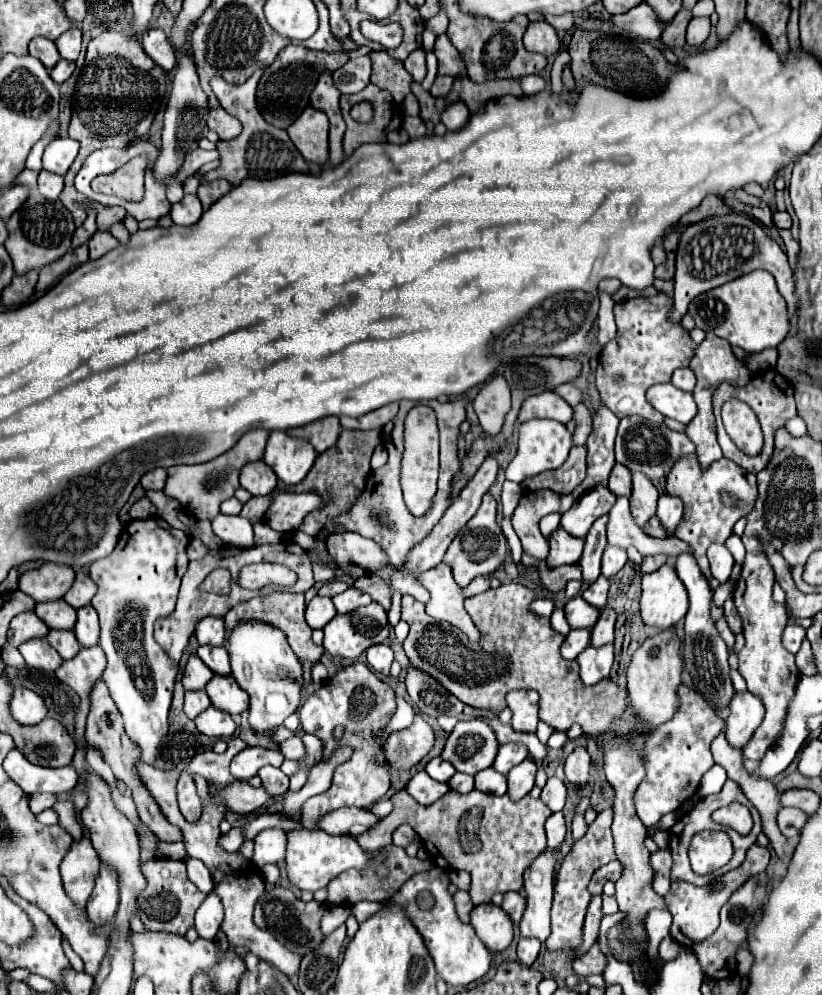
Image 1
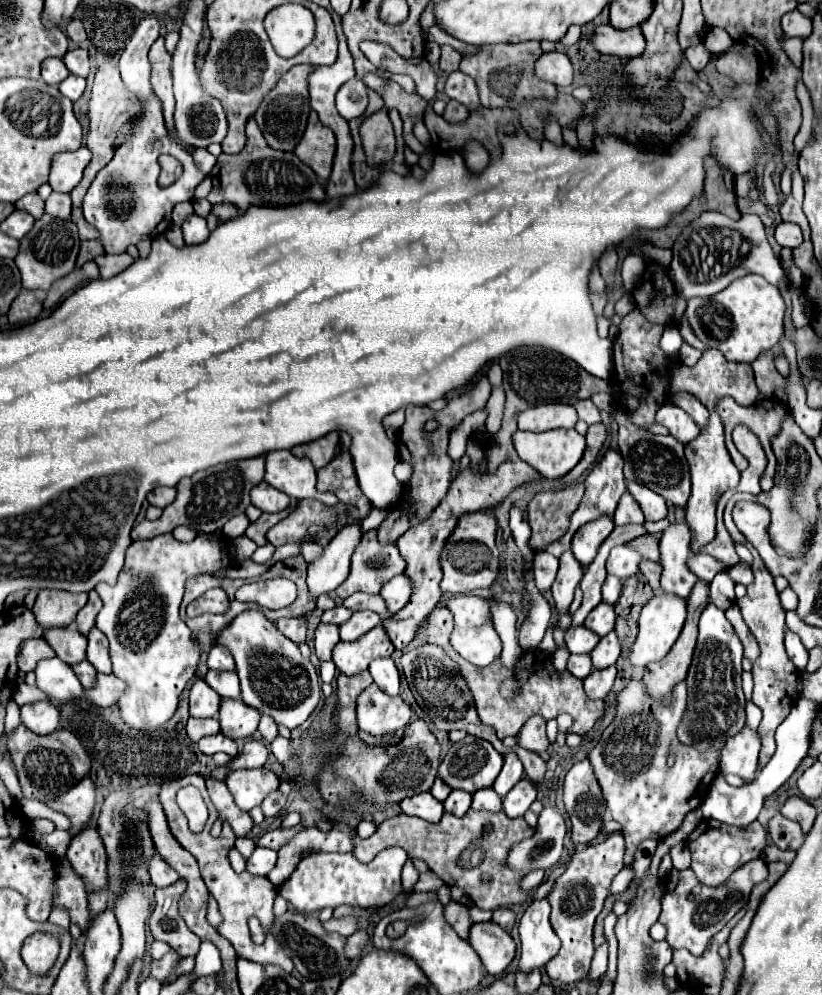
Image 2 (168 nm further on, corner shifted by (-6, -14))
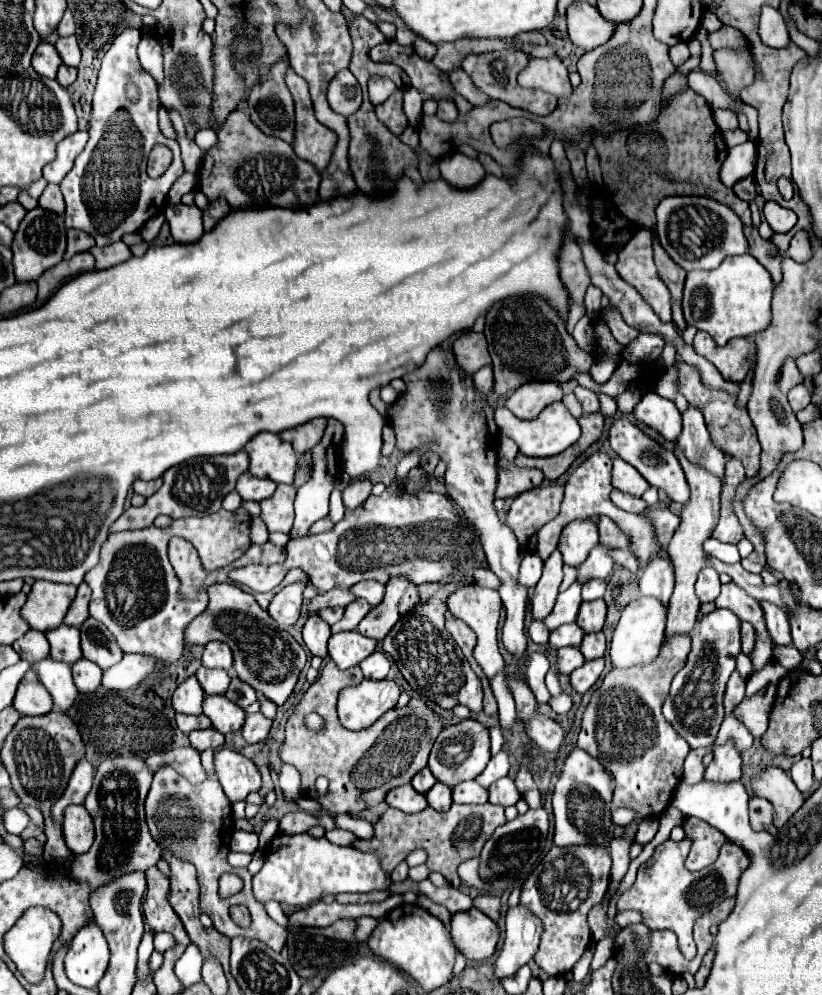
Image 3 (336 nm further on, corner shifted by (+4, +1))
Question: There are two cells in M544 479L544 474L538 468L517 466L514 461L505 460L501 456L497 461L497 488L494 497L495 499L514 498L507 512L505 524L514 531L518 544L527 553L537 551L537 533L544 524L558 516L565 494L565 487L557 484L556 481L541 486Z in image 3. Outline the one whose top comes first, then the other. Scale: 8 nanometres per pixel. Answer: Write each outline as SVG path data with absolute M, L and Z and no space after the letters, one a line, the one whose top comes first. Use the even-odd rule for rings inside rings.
M499 457L497 461L497 488L495 499L516 497L523 491L541 486L545 479L544 474L538 468L517 466L514 461Z
M551 481L513 497L505 524L514 531L518 544L527 553L537 551L537 533L558 516L564 494L565 487Z

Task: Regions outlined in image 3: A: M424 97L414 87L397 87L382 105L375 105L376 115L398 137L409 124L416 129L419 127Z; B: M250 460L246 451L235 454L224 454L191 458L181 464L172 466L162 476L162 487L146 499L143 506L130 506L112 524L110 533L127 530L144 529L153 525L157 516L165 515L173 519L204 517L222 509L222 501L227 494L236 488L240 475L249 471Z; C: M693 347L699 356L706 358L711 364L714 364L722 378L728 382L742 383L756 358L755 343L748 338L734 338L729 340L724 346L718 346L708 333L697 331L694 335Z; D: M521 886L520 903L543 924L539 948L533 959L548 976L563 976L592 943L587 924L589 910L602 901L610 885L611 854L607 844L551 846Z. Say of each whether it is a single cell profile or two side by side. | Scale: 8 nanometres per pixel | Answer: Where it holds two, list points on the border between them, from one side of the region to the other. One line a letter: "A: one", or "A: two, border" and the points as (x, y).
A: two, border (404, 88), (402, 106), (409, 123)
B: one
C: one
D: one

